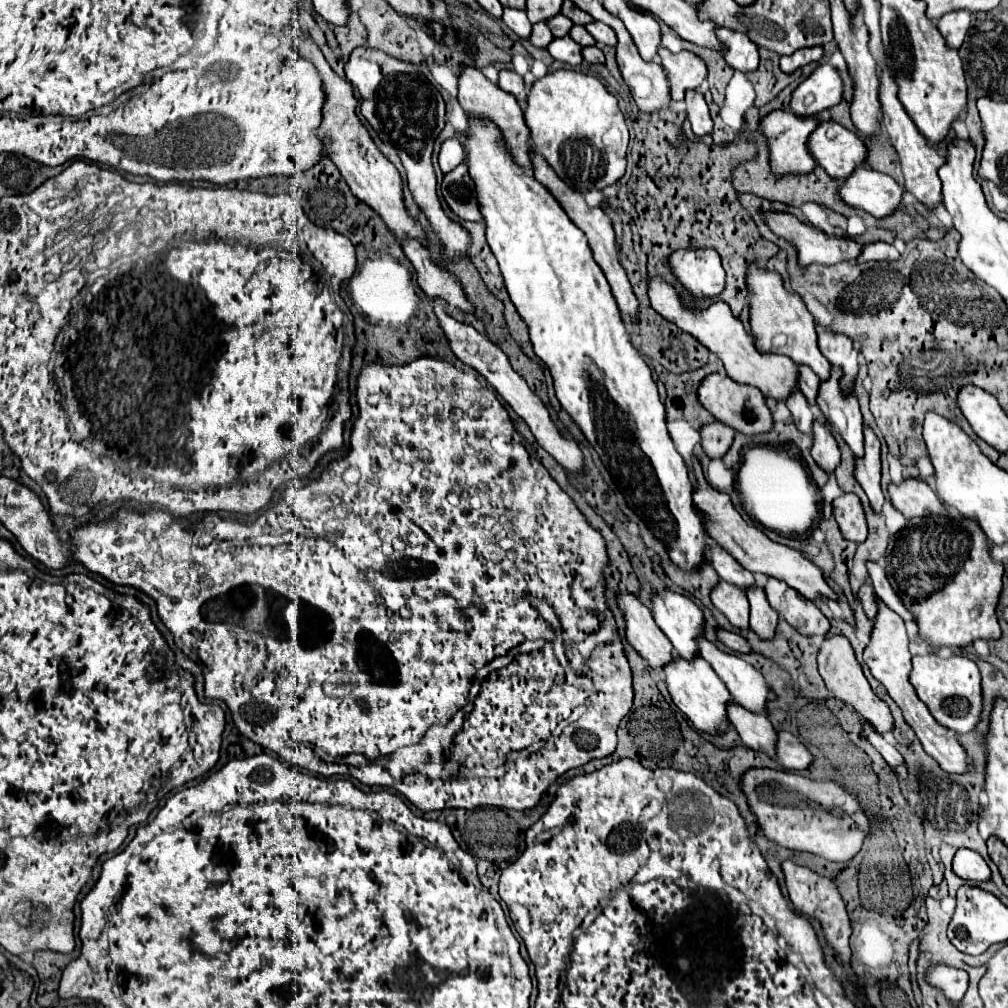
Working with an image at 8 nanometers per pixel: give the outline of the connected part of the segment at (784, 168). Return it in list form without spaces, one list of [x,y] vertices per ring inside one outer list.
[[[772,110],[764,118],[760,118],[760,132],[768,142],[770,150],[770,172],[776,178],[788,176],[788,174],[808,174],[816,166],[816,160],[808,154],[806,140],[808,134],[816,128],[816,118],[800,118],[792,114],[790,110]]]

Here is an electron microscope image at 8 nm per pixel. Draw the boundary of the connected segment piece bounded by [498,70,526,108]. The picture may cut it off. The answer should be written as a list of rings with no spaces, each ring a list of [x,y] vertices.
[[[500,70],[500,80],[498,80],[498,86],[504,90],[504,92],[510,92],[518,104],[524,108],[526,106],[526,94],[524,94],[524,80],[520,74],[516,74],[514,70]]]

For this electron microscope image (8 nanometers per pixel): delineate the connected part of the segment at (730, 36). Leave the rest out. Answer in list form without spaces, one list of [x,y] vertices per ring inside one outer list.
[[[716,28],[716,36],[726,48],[722,56],[730,68],[738,72],[752,72],[758,68],[758,46],[748,40],[746,34],[728,28]]]

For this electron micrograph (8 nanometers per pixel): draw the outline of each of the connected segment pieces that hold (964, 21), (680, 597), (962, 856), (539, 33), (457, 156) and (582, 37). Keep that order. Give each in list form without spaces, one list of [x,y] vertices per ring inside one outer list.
[[[954,10],[952,14],[944,14],[938,20],[938,30],[946,40],[946,46],[950,46],[950,48],[960,48],[968,28],[970,28],[970,12],[968,10]]]
[[[664,588],[652,594],[652,618],[672,642],[676,654],[692,658],[698,654],[694,638],[702,634],[702,610],[684,594]]]
[[[960,848],[952,860],[952,870],[964,880],[988,880],[990,868],[984,858],[970,848]]]
[[[536,22],[536,24],[532,24],[532,34],[530,34],[530,42],[534,44],[534,46],[538,46],[538,48],[546,48],[548,46],[548,42],[552,40],[554,36],[552,36],[552,32],[548,30],[548,26],[544,24],[544,22]]]
[[[450,138],[442,144],[440,148],[440,156],[438,156],[438,162],[440,162],[440,168],[442,172],[450,172],[454,170],[460,162],[464,160],[464,146],[460,144],[458,138]]]
[[[574,24],[574,26],[570,28],[570,36],[572,36],[572,40],[578,42],[580,46],[592,46],[592,44],[596,44],[594,38],[586,32],[584,26],[576,26],[576,24]]]

